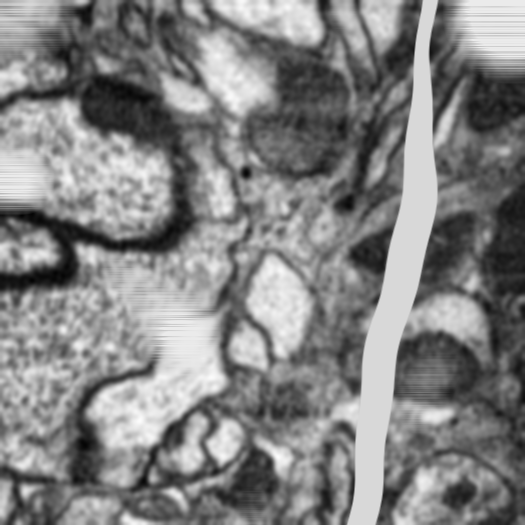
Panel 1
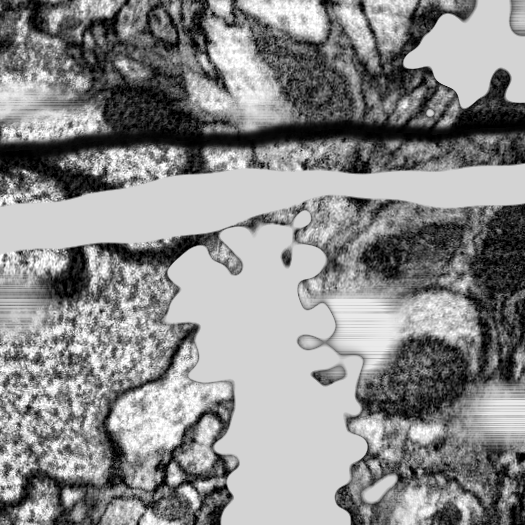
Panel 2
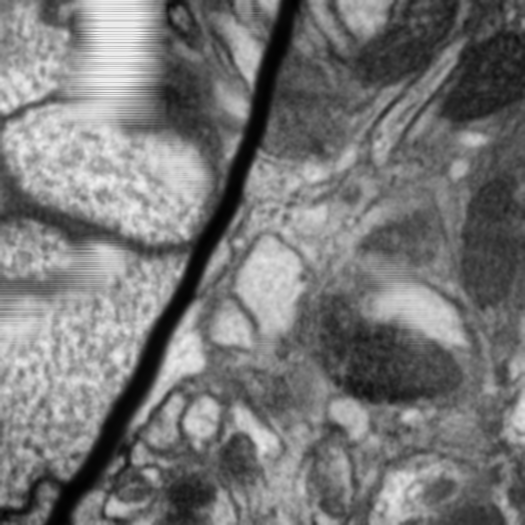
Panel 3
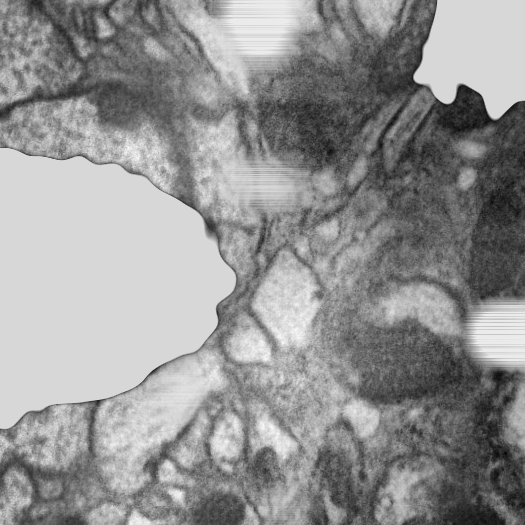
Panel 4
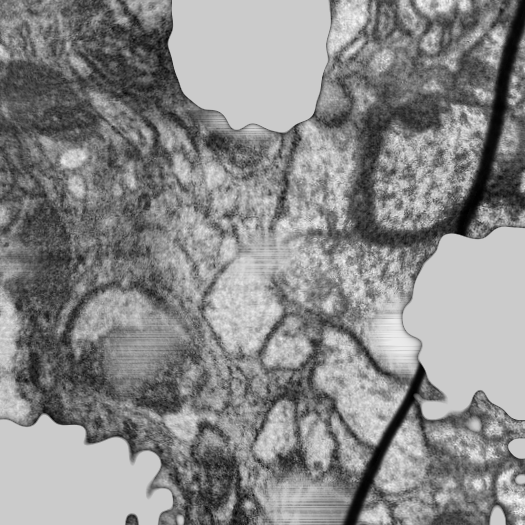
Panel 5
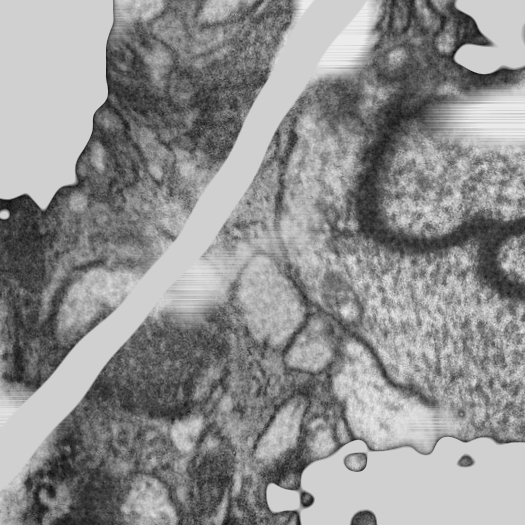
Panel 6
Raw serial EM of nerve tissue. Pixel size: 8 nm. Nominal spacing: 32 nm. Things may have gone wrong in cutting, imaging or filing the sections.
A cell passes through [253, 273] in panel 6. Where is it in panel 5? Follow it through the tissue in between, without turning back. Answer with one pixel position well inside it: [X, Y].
[239, 304]

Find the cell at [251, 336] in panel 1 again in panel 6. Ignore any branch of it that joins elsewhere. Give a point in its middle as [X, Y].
[312, 351]

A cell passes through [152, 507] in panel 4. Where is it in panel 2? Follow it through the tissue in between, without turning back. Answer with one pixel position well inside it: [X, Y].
[173, 509]

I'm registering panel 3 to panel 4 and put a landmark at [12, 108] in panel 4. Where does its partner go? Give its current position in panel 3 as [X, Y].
[24, 110]

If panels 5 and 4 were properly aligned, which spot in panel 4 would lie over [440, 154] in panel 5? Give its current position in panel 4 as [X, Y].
[97, 151]

